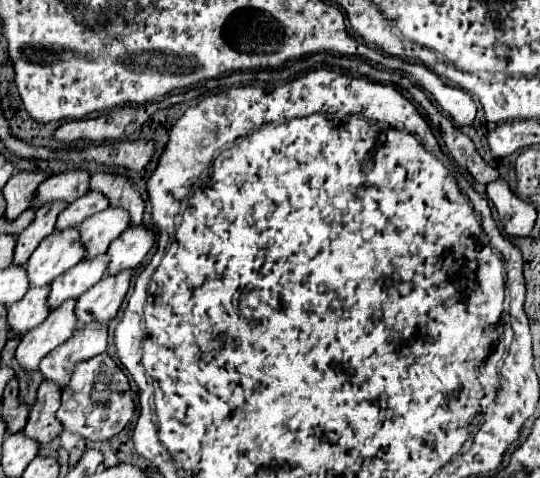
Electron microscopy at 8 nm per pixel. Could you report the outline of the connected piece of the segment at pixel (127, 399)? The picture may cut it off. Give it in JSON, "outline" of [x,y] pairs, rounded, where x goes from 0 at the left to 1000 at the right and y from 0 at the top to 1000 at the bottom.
{"outline":[[[185,741],[141,766],[126,812],[115,820],[115,849],[107,854],[104,874],[122,904],[148,908],[167,925],[189,925],[215,912],[241,883],[244,866],[248,837],[230,778],[200,741]]]}

